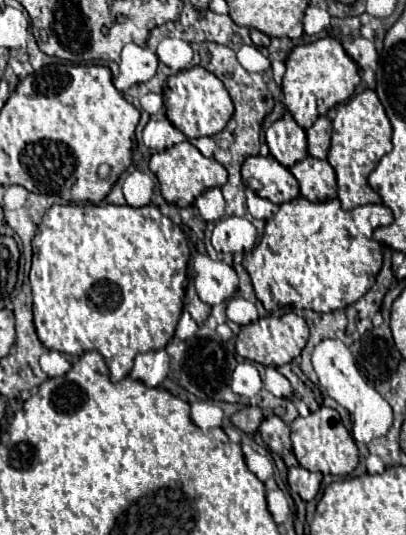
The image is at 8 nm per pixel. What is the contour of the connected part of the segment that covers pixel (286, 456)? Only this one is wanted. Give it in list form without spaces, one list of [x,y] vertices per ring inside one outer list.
[[[279,416],[265,418],[263,424],[261,424],[261,428],[259,428],[259,432],[261,432],[263,442],[269,446],[269,450],[273,454],[279,454],[283,458],[283,462],[285,462],[287,468],[293,468],[293,466],[299,464],[297,458],[295,458],[295,454],[293,454],[293,450],[291,450],[289,426]]]

